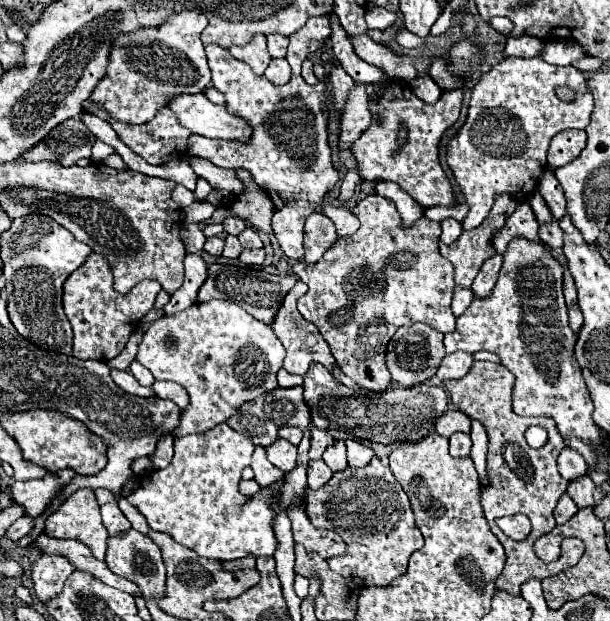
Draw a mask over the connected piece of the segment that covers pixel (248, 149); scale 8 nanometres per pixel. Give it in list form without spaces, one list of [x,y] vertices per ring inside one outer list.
[[[330,16],[312,17],[307,21],[303,29],[299,29],[297,33],[293,33],[289,37],[289,49],[287,49],[287,61],[291,65],[291,79],[287,85],[277,87],[271,81],[267,81],[263,75],[255,75],[251,71],[251,67],[243,61],[237,61],[229,49],[223,49],[219,45],[209,45],[205,47],[207,59],[209,59],[209,67],[213,73],[213,87],[219,89],[225,99],[227,99],[227,111],[231,111],[233,115],[239,115],[241,119],[247,119],[247,123],[251,123],[253,135],[249,139],[249,143],[227,143],[227,139],[205,139],[203,135],[191,135],[189,137],[189,155],[195,157],[203,157],[209,159],[217,166],[224,166],[228,169],[247,169],[257,185],[273,199],[275,203],[275,211],[277,215],[273,215],[273,233],[283,249],[283,253],[289,259],[301,259],[303,257],[303,225],[305,219],[319,209],[321,199],[329,193],[331,187],[337,185],[339,181],[339,171],[333,167],[331,163],[331,149],[327,143],[327,107],[325,107],[325,84],[324,80],[326,72],[324,68],[315,67],[314,72],[319,83],[311,86],[301,76],[301,65],[303,59],[307,59],[307,55],[311,55],[313,51],[317,51],[319,47],[323,47],[323,39],[327,34],[331,34]]]

